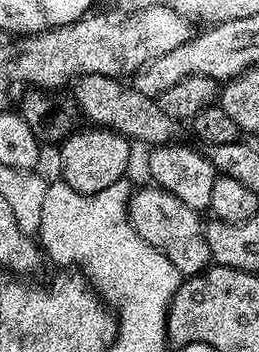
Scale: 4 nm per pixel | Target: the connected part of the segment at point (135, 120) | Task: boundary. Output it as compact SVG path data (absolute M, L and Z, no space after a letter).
M82 76L71 85L70 93L76 99L77 106L92 119L89 121L95 122L99 127L120 132L137 145L159 146L173 143L177 139L178 121L170 118L170 114L162 114L159 99L142 94L134 86L126 88L120 83L122 82L114 76Z

